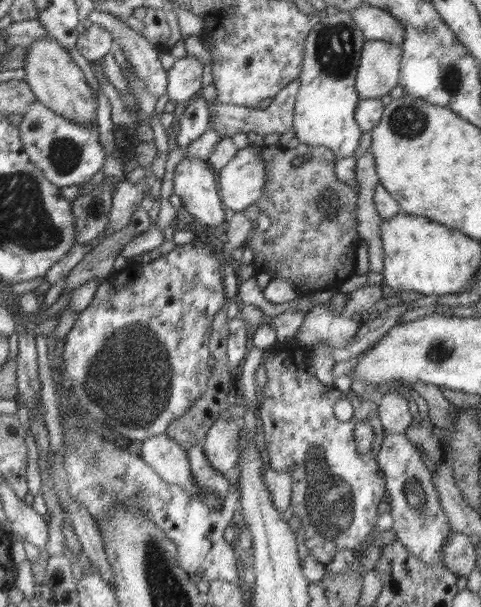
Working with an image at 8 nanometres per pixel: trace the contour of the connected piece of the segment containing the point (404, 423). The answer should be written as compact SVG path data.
M392 391L390 394L384 394L377 402L383 432L406 434L406 430L412 426L414 419L408 408L406 397Z

